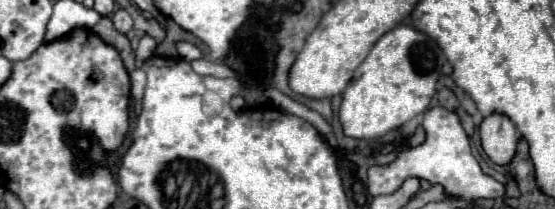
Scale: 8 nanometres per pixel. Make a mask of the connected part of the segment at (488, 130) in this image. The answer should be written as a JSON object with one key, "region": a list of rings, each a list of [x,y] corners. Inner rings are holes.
{"region":[[[494,112],[480,122],[480,140],[492,162],[504,166],[514,158],[520,134],[508,116]]]}

